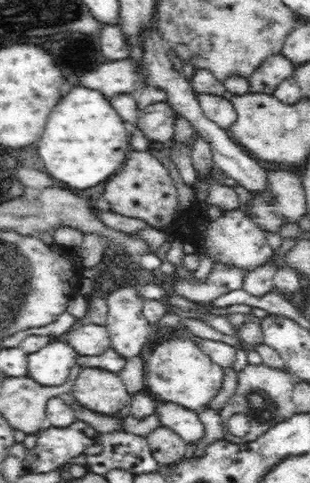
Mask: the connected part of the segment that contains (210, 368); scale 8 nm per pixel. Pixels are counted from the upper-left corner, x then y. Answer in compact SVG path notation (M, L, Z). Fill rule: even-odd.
M175 337L155 344L145 355L144 370L149 393L186 409L197 411L210 403L212 397L220 391L224 379L224 370L202 352L192 338Z

